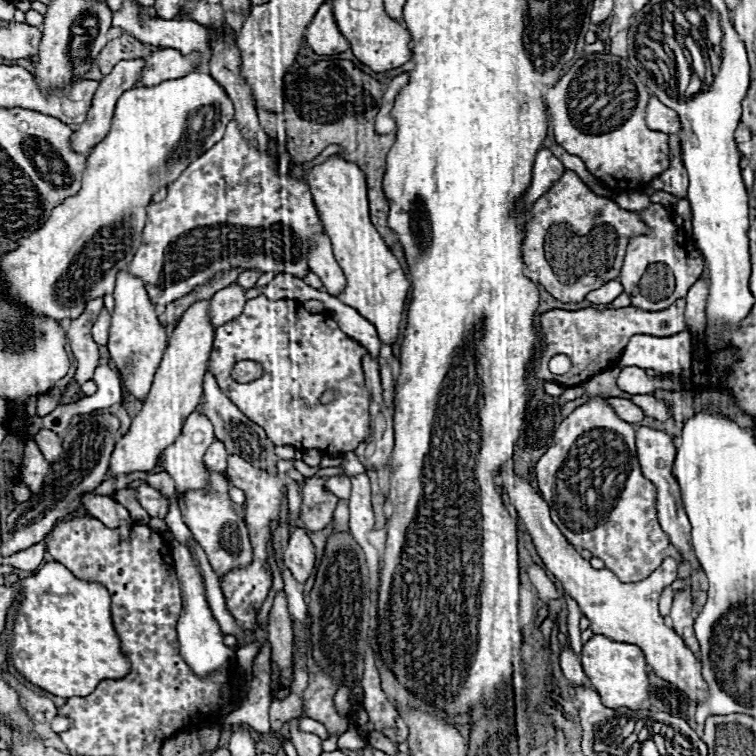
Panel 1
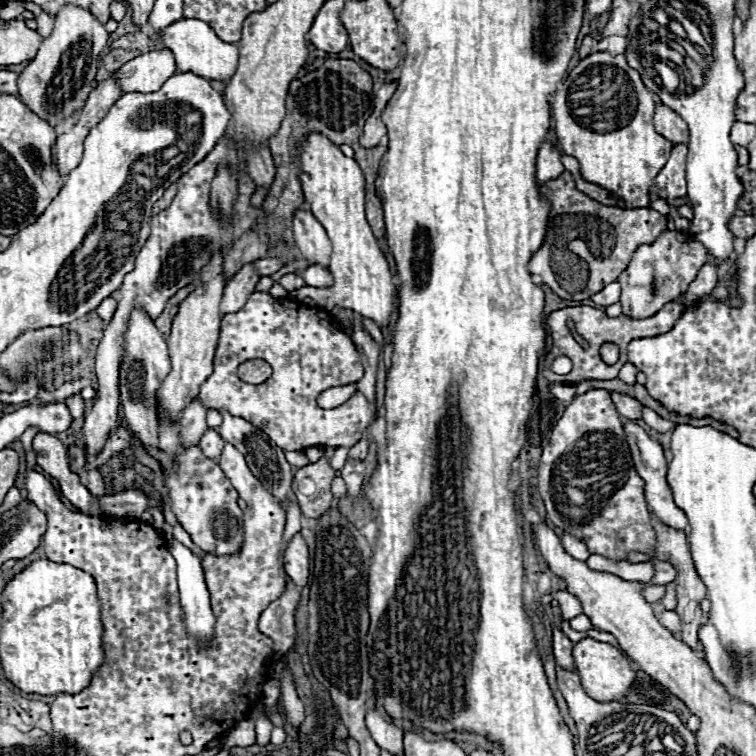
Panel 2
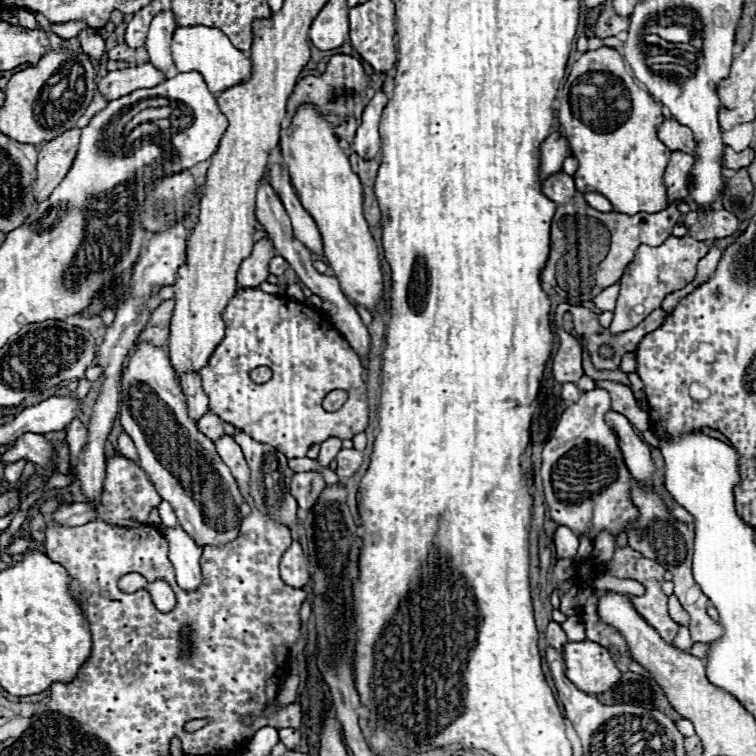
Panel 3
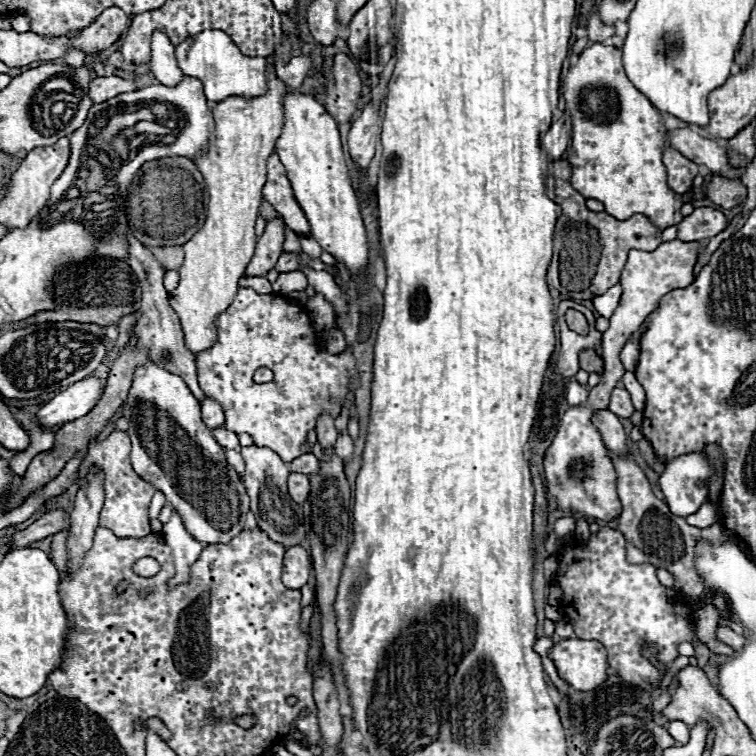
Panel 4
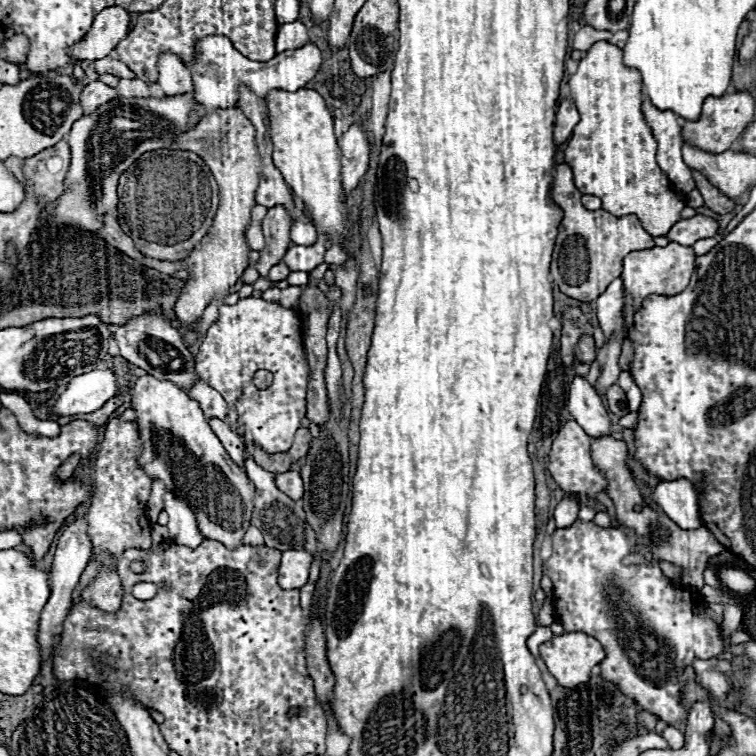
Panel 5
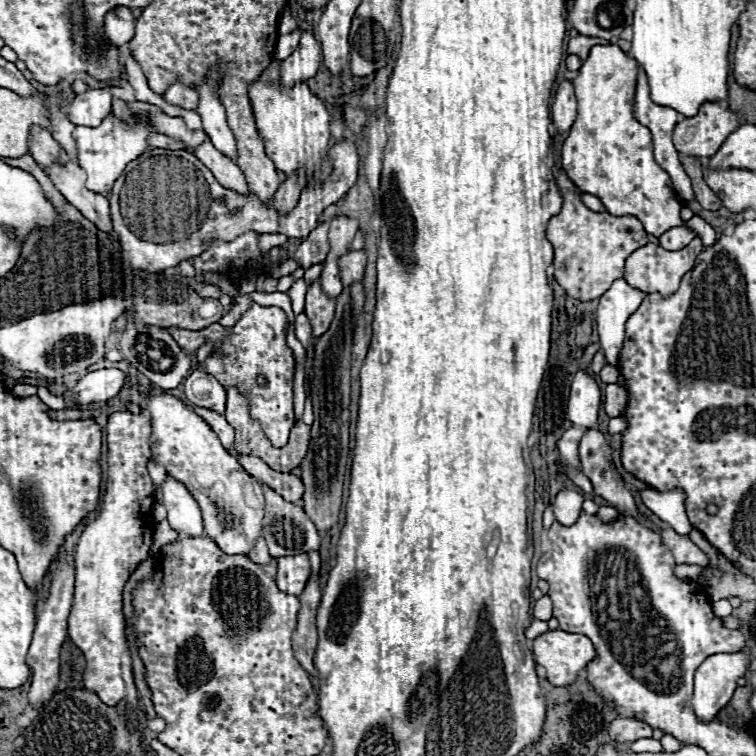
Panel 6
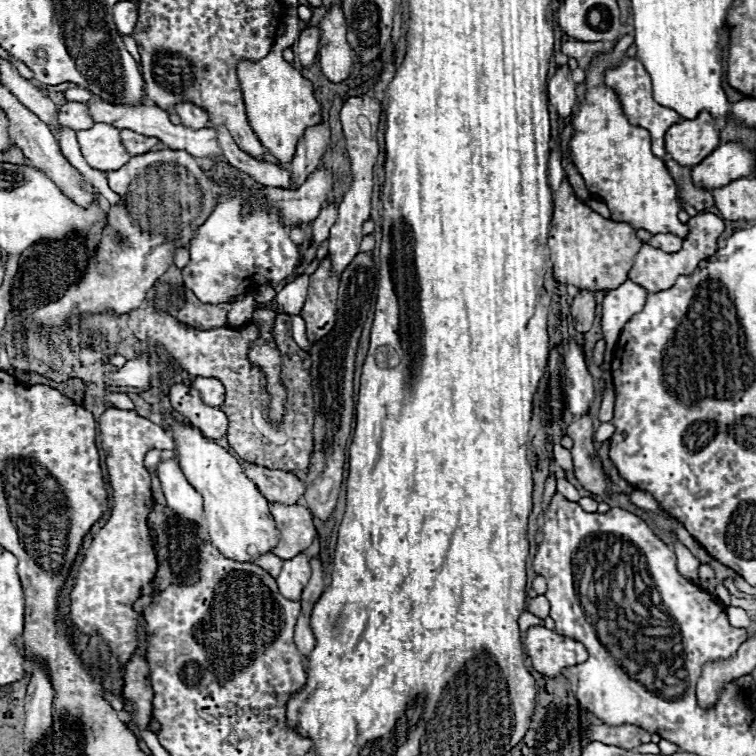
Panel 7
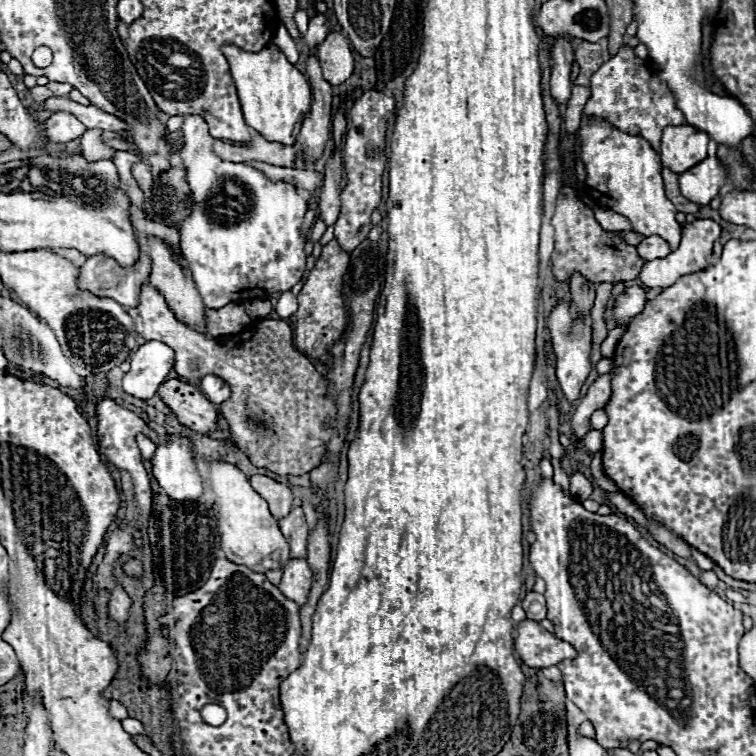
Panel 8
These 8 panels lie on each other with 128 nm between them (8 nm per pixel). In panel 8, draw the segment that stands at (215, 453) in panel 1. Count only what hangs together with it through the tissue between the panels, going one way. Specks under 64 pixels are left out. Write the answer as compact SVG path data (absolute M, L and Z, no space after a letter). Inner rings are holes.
M212 374L204 376L204 378L200 380L198 386L200 386L200 390L208 396L208 400L214 402L214 404L222 404L222 402L230 396L230 388L228 388L228 384L226 384L222 378L212 376Z

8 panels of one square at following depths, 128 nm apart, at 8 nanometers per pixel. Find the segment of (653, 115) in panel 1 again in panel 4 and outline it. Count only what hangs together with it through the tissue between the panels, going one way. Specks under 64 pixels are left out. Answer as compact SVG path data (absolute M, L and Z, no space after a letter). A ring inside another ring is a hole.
M676 128L666 134L666 144L676 148L682 156L696 164L708 166L718 176L742 178L746 168L732 168L726 158L726 148L720 148L714 140L702 138L690 128Z

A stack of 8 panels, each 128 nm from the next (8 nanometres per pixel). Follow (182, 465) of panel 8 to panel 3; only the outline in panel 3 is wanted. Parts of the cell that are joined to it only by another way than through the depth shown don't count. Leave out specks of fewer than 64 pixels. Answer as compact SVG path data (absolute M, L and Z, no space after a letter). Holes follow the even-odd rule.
M180 526L168 528L166 538L170 542L170 562L176 572L176 582L182 590L192 592L202 584L200 574L202 546L198 546Z

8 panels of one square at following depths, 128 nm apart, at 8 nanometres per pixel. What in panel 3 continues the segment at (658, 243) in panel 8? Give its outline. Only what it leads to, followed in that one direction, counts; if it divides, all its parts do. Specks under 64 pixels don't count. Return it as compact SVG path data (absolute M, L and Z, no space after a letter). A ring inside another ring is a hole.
M692 210L684 216L684 224L688 228L688 236L696 240L726 238L740 228L740 220L726 210L712 210L706 214Z

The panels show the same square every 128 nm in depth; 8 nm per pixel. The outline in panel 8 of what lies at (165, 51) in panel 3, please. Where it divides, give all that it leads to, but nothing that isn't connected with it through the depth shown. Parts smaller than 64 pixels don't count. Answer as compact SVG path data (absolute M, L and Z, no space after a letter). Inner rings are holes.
M184 116L184 148L180 156L186 166L186 180L192 190L192 214L186 218L180 232L180 248L188 260L192 280L206 308L222 308L244 296L246 290L260 286L260 298L272 292L286 292L304 276L306 236L300 232L306 200L294 186L270 182L260 170L238 162L220 160L212 152L212 136L202 116ZM236 182L248 198L248 208L236 198L226 196L224 184Z

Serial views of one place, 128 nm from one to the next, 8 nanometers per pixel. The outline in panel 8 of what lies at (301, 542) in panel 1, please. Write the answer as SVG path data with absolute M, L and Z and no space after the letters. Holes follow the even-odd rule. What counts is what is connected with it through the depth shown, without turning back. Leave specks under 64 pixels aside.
M292 558L286 566L284 566L284 574L282 580L278 584L278 588L282 590L282 594L296 602L296 604L304 604L308 594L310 594L310 586L312 586L312 570L306 564L304 558Z

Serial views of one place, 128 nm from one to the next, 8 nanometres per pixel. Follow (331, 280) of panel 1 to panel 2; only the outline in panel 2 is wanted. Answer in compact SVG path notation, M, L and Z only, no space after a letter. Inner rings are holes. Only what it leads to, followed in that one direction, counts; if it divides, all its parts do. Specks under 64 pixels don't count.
M304 210L294 212L292 234L294 234L294 240L296 240L302 256L310 264L318 264L318 266L328 268L332 246L326 236L326 230L310 212L304 212Z

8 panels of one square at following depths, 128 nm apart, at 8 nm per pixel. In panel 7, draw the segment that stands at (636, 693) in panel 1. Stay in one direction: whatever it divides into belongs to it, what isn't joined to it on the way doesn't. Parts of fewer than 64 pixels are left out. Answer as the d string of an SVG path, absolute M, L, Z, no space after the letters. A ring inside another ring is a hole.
M544 626L530 628L524 646L532 660L532 666L548 678L556 678L562 674L562 670L588 658L582 642L560 636Z

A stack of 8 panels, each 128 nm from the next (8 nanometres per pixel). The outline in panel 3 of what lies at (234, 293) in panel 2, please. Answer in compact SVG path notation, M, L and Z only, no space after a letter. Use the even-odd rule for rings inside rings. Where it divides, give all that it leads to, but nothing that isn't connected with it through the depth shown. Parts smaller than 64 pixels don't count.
M260 240L254 244L252 254L240 264L238 288L256 288L268 278L268 262L274 256L274 246L270 240Z

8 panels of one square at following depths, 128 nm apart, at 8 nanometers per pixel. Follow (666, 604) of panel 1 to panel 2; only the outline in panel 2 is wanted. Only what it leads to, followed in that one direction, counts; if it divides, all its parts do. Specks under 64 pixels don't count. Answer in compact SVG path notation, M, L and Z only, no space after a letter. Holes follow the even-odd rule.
M660 610L658 618L660 618L660 622L662 622L670 632L674 632L676 636L680 636L680 618L678 618L678 614L676 614L674 610Z

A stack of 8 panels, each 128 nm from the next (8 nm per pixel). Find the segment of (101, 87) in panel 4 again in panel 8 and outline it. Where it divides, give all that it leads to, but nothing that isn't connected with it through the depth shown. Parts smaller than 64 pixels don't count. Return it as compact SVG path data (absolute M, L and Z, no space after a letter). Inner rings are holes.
M56 112L44 122L44 134L48 136L48 140L60 142L60 144L80 138L82 132L86 130L88 128L76 116L70 116L68 112Z

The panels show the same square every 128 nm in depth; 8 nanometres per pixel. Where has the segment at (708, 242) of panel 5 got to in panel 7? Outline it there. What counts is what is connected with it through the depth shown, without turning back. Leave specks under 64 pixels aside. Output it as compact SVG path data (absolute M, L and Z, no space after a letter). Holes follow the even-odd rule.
M626 34L616 42L610 54L596 54L590 62L584 80L586 92L572 118L574 134L568 144L568 156L586 180L586 188L592 194L598 194L610 208L612 220L630 222L636 230L648 230L650 234L670 232L686 238L688 224L678 220L682 208L676 198L676 184L664 162L652 154L650 132L628 122L618 94L604 84L604 72L622 62L626 48L632 42L634 38Z

